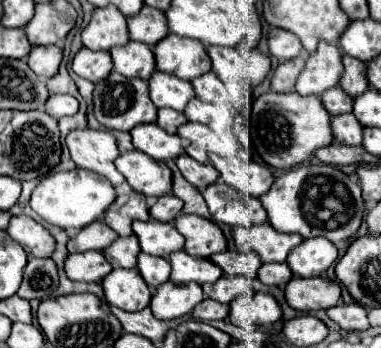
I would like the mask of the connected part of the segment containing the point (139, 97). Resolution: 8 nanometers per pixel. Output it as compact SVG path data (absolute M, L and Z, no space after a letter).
M115 70L105 80L95 84L93 104L95 104L95 118L109 130L133 130L137 124L157 120L157 108L155 104L151 104L147 82L141 78L125 78Z

